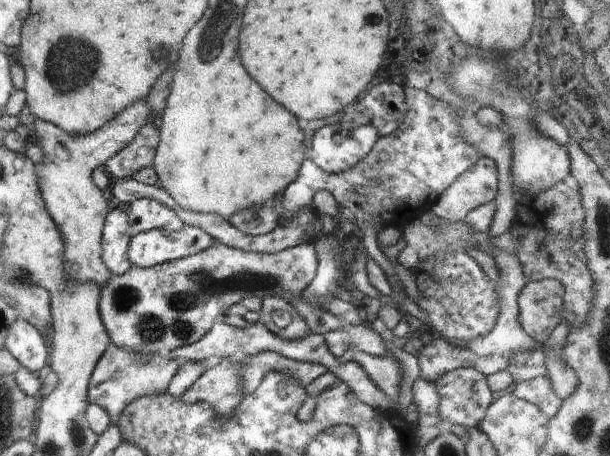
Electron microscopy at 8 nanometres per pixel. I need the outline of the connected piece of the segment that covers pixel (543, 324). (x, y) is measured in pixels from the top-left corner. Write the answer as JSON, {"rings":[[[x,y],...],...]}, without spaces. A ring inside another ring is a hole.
{"rings":[[[555,278],[525,284],[518,296],[522,328],[537,344],[544,343],[562,318],[565,287]]]}

